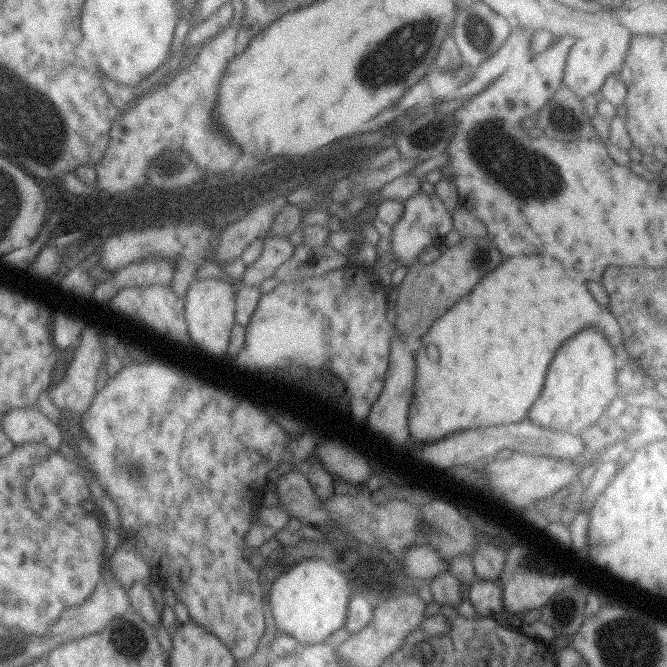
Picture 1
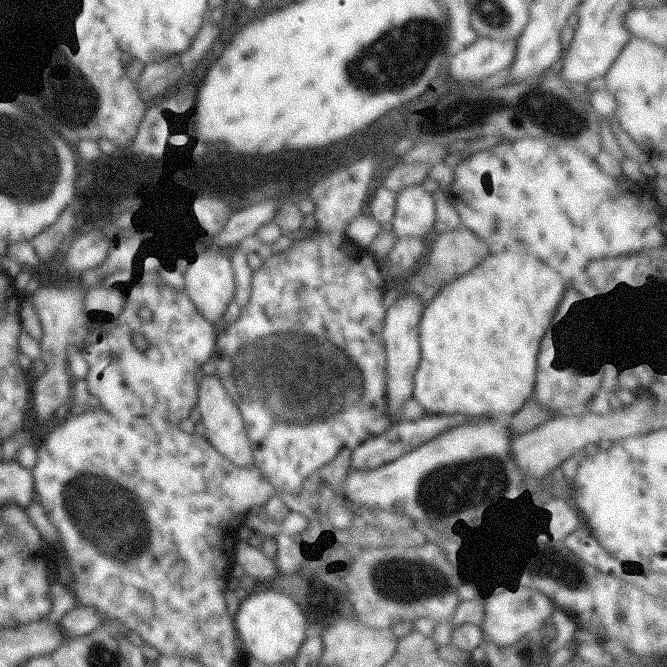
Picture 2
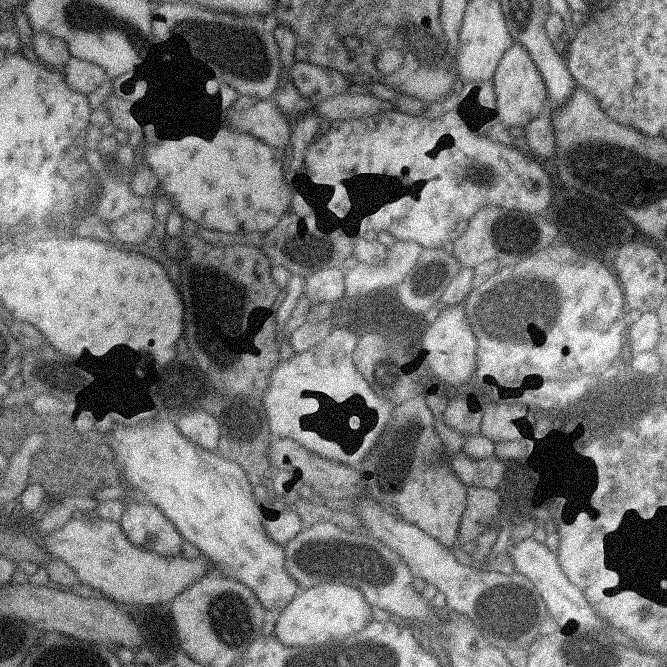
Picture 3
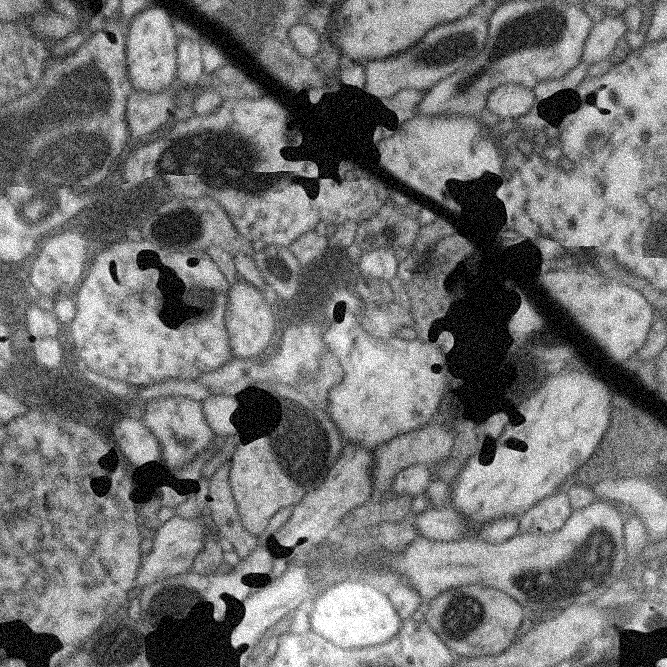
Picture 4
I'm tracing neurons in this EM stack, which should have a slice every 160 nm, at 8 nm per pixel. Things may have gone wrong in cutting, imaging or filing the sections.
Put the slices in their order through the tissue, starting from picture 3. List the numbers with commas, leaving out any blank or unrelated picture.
3, 4, 1, 2

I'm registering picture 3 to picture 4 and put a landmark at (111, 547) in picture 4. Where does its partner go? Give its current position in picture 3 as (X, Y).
(579, 551)

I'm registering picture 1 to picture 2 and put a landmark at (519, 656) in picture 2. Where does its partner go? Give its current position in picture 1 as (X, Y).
(554, 618)

